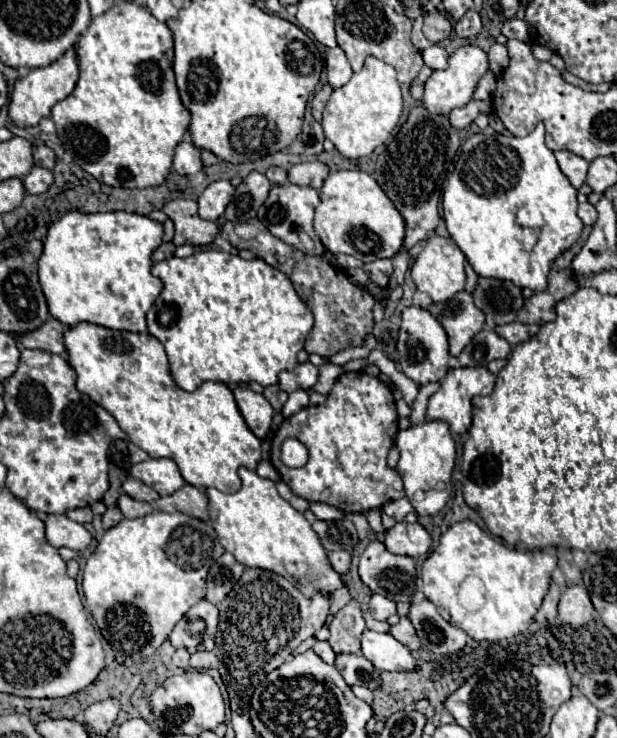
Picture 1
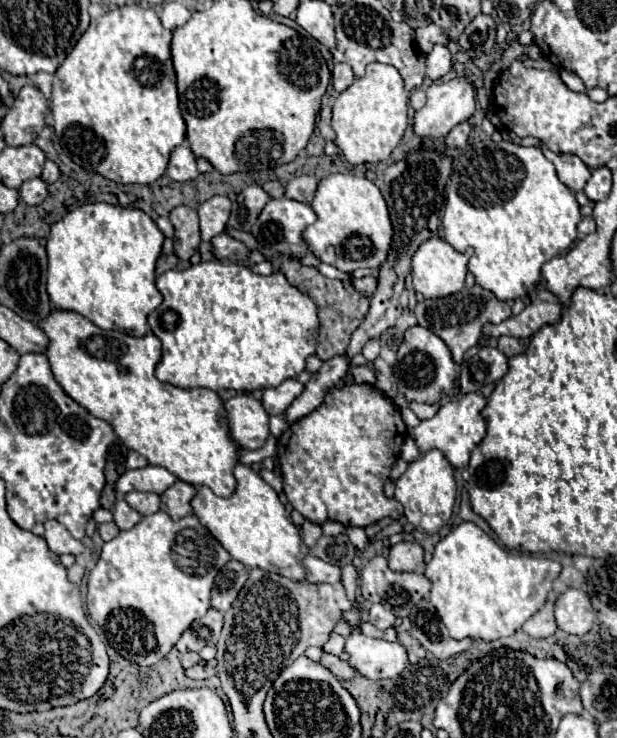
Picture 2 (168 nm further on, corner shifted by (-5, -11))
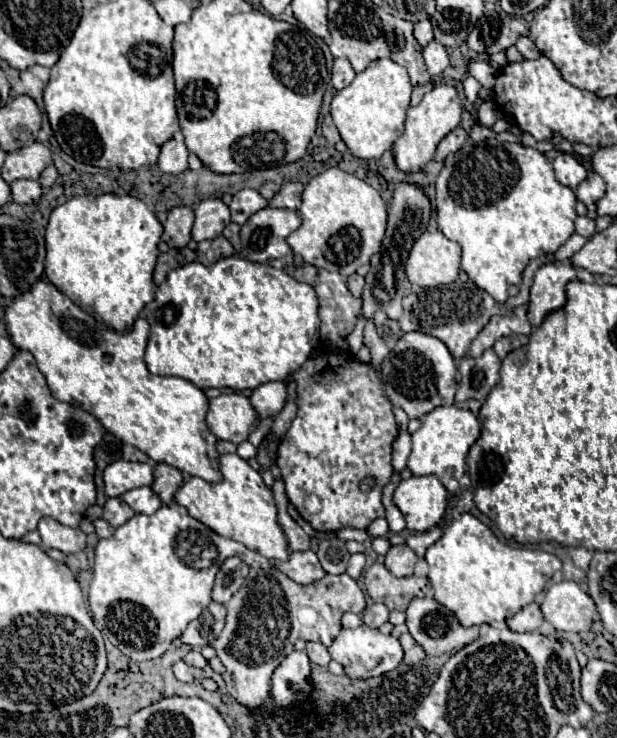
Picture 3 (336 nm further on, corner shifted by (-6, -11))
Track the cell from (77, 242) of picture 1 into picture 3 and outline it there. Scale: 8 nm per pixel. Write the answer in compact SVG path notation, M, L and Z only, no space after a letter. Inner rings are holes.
M128 194L74 196L50 214L44 276L58 284L84 312L98 316L118 332L126 332L142 308L154 300L152 272L160 236L162 224L140 198Z

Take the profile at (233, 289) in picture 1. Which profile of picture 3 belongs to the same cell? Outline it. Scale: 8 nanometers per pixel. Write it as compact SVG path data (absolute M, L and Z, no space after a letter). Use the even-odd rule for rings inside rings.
M238 256L222 258L210 266L192 262L174 268L166 282L158 286L154 300L144 306L144 318L150 322L150 338L144 356L148 370L158 376L184 378L200 390L252 390L264 382L286 380L290 372L298 370L308 360L316 338L320 338L318 298L314 288L268 264L248 262Z

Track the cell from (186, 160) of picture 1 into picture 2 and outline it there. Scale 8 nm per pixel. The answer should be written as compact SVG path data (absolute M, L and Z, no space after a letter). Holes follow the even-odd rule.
M181 144L171 152L169 166L167 166L167 176L171 180L175 180L175 182L195 180L199 176L195 156L193 156L193 152L191 152L191 148L187 144Z

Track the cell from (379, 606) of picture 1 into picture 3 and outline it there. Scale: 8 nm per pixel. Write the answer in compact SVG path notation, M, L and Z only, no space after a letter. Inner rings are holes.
M368 604L362 612L362 622L368 628L380 628L384 622L388 622L388 608L384 604Z

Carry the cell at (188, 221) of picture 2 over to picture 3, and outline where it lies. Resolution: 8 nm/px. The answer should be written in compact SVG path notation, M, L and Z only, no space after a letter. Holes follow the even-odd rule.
M186 206L172 208L168 212L168 220L164 222L162 240L172 248L182 248L190 240L190 228L194 224L194 210Z

